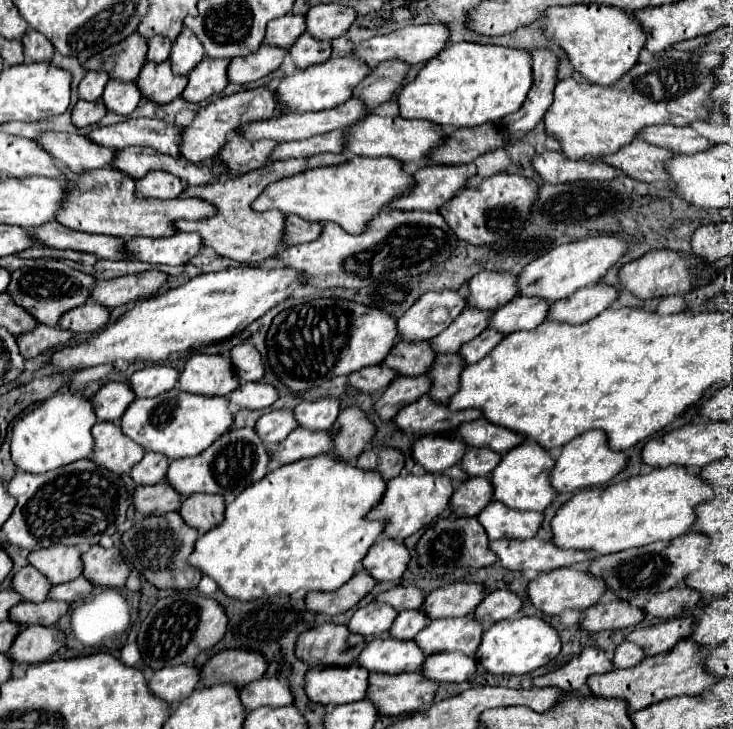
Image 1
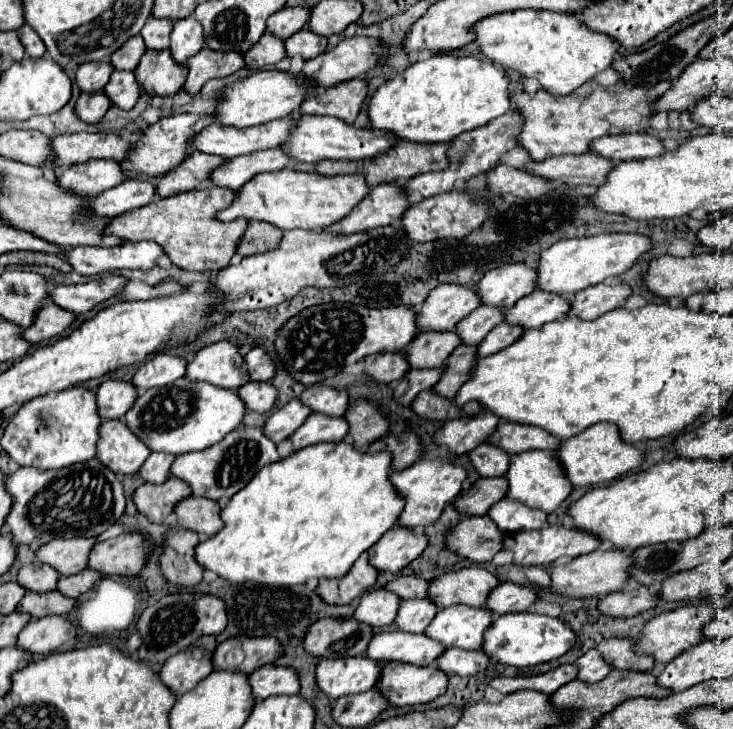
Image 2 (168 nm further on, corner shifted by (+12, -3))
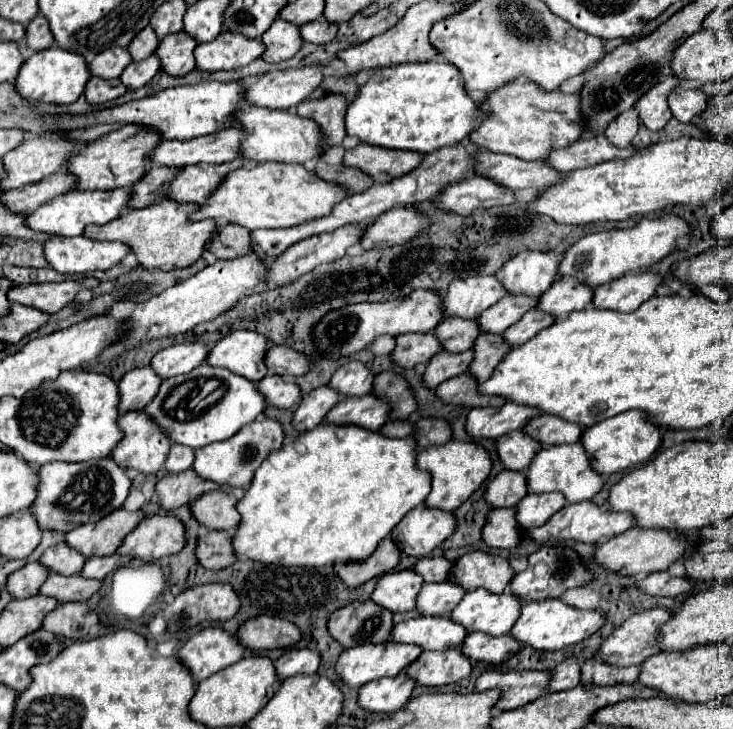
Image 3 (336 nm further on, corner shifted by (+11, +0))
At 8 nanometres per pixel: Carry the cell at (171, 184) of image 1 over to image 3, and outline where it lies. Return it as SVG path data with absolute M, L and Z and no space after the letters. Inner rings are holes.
M111 189L111 191L71 191L65 193L63 197L55 197L53 201L41 205L41 209L35 209L33 213L27 215L25 223L35 229L35 231L43 231L43 233L55 233L55 235L63 235L63 237L75 237L75 235L83 235L83 229L87 225L105 225L109 221L113 221L117 215L121 215L123 211L129 209L129 201L133 197L133 191L127 189Z

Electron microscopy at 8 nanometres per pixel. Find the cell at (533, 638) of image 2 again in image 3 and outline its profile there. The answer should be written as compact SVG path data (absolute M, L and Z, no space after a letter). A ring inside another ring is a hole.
M545 599L545 601L529 601L523 603L521 615L515 621L509 635L519 641L521 645L527 645L537 651L557 651L565 645L575 645L583 639L587 639L591 633L595 633L603 625L603 615L597 611L579 611L571 605L561 603L559 599Z

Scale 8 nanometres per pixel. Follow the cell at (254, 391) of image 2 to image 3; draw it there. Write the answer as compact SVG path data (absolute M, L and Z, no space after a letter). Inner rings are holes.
M265 375L261 381L255 383L255 387L265 397L267 405L273 405L277 409L295 407L301 399L299 387L291 379L283 379L279 375Z

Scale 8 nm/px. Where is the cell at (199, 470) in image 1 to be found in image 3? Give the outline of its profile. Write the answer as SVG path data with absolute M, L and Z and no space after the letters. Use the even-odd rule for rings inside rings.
M257 417L251 425L245 425L241 433L233 435L229 441L219 441L213 445L205 445L195 451L195 463L193 471L205 479L213 481L217 485L229 485L229 487L245 487L251 483L257 467L265 461L265 457L283 445L283 429L275 419Z

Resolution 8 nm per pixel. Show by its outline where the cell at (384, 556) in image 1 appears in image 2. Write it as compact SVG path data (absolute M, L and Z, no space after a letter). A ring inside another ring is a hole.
M394 526L370 548L370 564L378 570L400 572L426 548L428 538L424 532Z

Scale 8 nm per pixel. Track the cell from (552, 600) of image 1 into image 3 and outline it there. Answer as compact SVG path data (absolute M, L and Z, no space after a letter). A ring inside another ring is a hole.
M629 529L605 543L601 543L595 551L595 565L623 575L623 577L641 577L655 571L665 571L671 563L675 563L679 557L685 555L685 545L681 541L673 541L673 533L661 533L661 531L647 531L647 529Z

